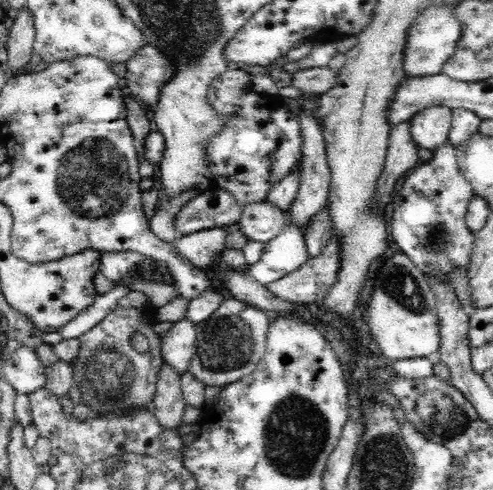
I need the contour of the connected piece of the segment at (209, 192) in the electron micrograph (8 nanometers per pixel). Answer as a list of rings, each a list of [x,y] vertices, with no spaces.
[[[209,188],[186,203],[176,214],[173,226],[179,238],[238,223],[242,214],[243,204],[239,204],[234,196],[220,188]]]

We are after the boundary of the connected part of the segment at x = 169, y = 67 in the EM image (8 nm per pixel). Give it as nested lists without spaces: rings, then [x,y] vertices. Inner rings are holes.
[[[146,44],[127,64],[125,78],[129,94],[134,94],[144,106],[156,106],[162,84],[174,76],[174,64],[158,47]]]

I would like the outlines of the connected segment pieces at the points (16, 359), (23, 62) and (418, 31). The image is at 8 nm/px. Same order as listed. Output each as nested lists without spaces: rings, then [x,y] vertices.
[[[17,348],[2,368],[2,376],[17,394],[29,395],[46,384],[46,366],[38,359],[35,348]]]
[[[20,8],[7,38],[7,64],[16,73],[22,72],[32,58],[35,32],[33,14]]]
[[[431,4],[426,7],[426,10],[419,14],[409,28],[404,45],[403,54],[403,71],[405,78],[410,76],[434,76],[442,72],[442,66],[446,64],[446,61],[454,54],[456,45],[461,39],[462,25],[458,22],[457,16],[455,15],[454,5],[444,4],[444,6],[434,6]]]

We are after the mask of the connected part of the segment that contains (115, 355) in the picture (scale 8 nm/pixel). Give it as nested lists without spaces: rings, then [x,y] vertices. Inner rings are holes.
[[[116,304],[104,320],[78,338],[78,356],[70,361],[73,366],[72,386],[79,388],[79,402],[87,404],[91,414],[99,416],[119,410],[152,407],[158,369],[163,363],[161,339],[151,328],[151,324],[156,323],[150,323],[148,319],[148,316],[156,314],[156,310],[158,307],[152,304],[144,310],[123,308]],[[138,332],[148,338],[149,350],[146,353],[138,353],[130,345],[130,337]]]

